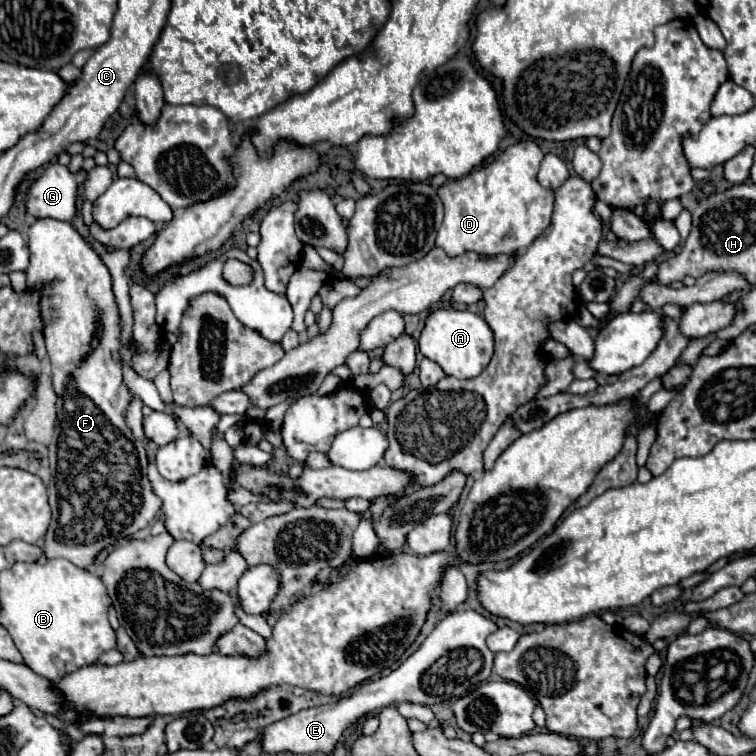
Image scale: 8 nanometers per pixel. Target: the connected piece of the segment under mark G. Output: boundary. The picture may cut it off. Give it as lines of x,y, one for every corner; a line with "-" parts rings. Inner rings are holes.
50,163
30,187
26,201
28,213
34,217
72,221
76,217
76,197
82,193
84,181
84,171
72,173
66,165

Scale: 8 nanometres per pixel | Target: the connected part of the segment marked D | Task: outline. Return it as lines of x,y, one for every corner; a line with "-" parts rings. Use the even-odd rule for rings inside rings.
520,141
490,163
476,167
462,179
448,181
438,189
444,203
444,221
436,237
436,245
446,251
448,257
458,257
466,251
480,255
518,253
528,249
532,241
550,225
554,191
538,183
536,175
544,153
534,141

